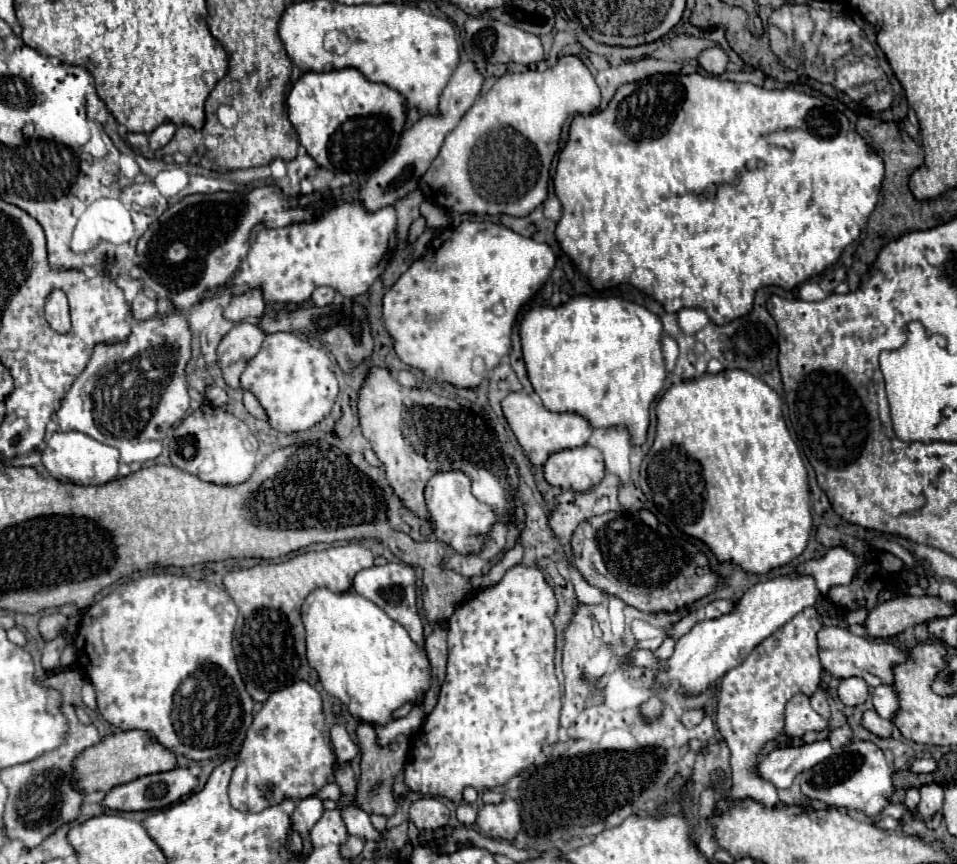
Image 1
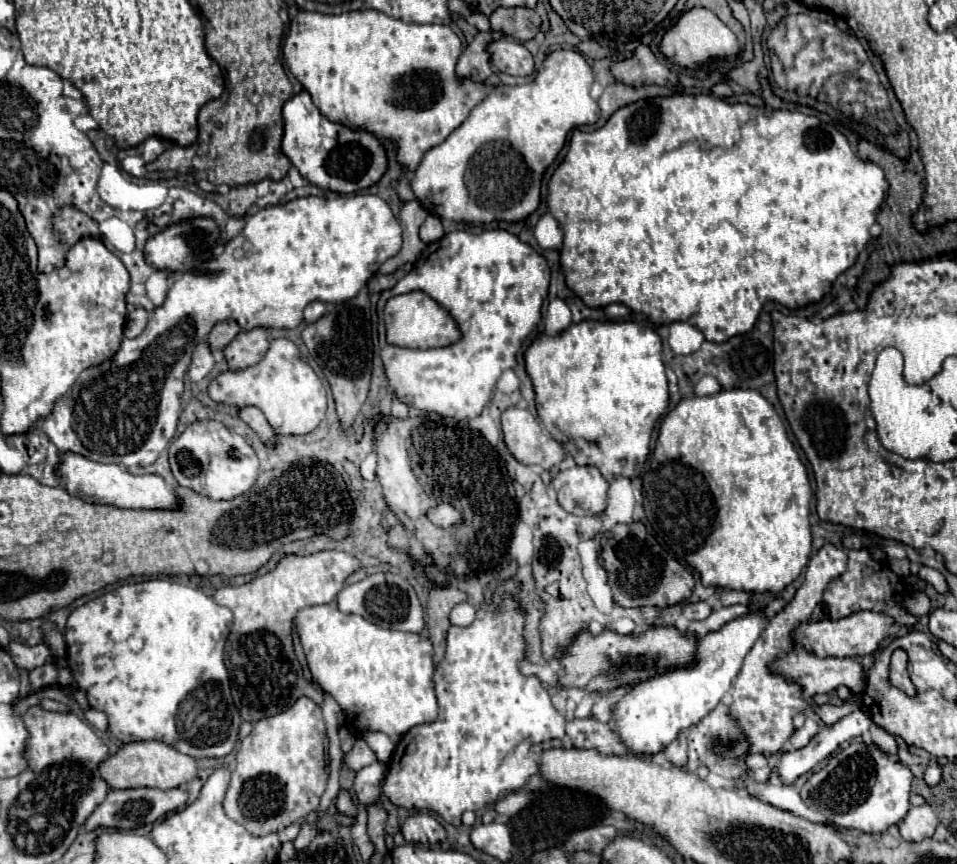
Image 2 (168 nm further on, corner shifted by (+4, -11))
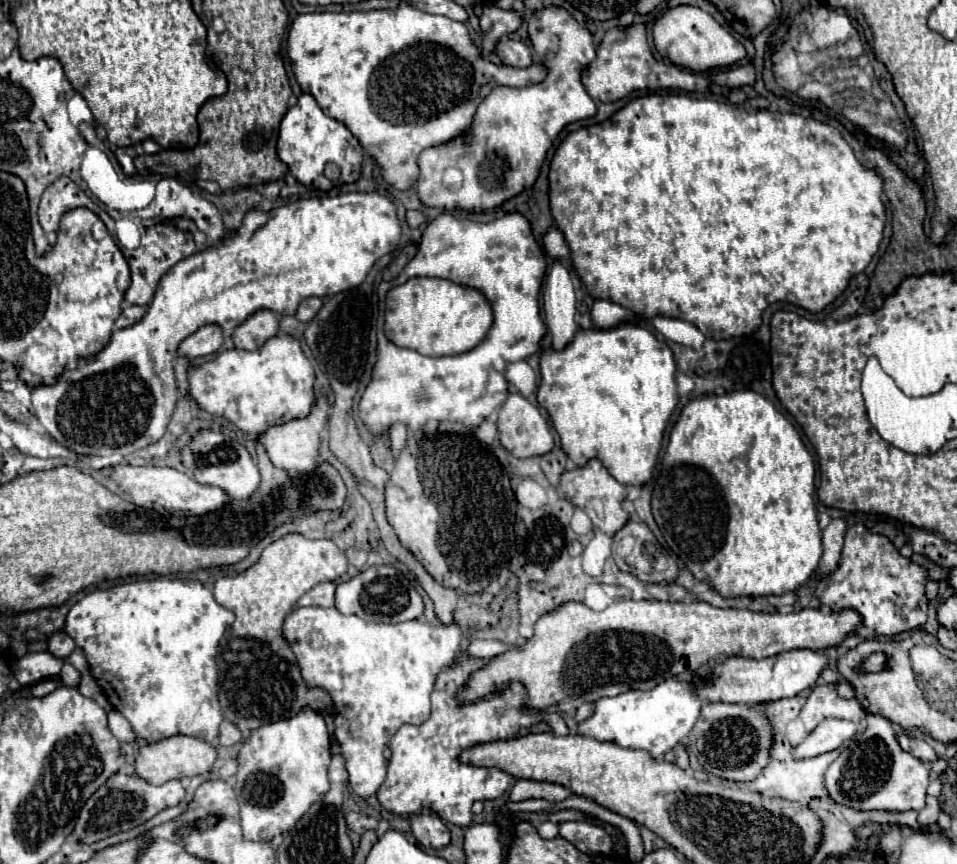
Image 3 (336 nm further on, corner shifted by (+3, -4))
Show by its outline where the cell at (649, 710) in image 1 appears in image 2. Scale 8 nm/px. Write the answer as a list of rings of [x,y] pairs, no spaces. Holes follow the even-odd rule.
[[[752,609],[748,615],[738,617],[724,625],[716,633],[708,633],[698,639],[698,663],[686,669],[666,671],[650,681],[632,687],[614,707],[612,723],[620,741],[634,755],[656,755],[664,751],[682,731],[688,731],[700,719],[704,719],[732,687],[738,677],[746,653],[752,649],[768,619],[762,611]]]

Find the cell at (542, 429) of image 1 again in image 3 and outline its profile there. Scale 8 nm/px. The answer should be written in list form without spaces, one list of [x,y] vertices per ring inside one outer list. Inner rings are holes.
[[[519,392],[509,394],[505,406],[499,410],[499,434],[501,444],[515,458],[543,456],[553,450],[555,442],[549,432],[547,420]]]

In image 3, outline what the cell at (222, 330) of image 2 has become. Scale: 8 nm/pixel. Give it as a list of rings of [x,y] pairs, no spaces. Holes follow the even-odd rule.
[[[207,324],[181,342],[179,356],[189,356],[189,358],[207,356],[217,352],[221,344],[223,344],[223,330],[215,324]]]

